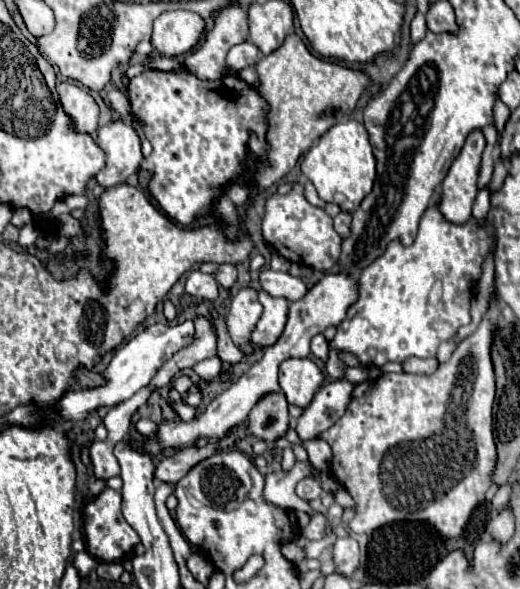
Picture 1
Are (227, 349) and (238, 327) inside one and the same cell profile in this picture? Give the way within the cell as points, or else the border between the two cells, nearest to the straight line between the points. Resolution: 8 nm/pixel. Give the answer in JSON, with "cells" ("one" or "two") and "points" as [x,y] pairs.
{"cells":"two","points":[[224,319],[224,322],[226,323],[226,328],[228,329],[229,335],[231,336],[233,343],[243,352],[243,355],[246,358]]}

